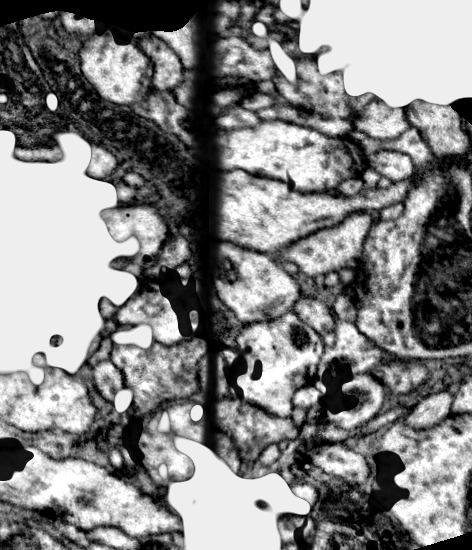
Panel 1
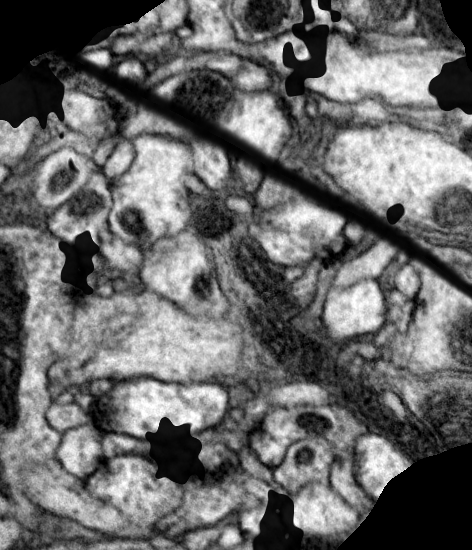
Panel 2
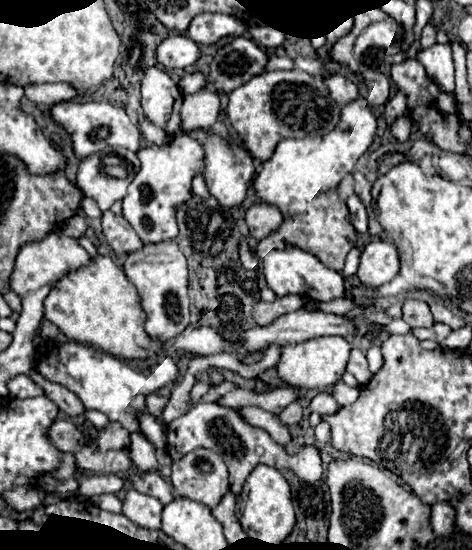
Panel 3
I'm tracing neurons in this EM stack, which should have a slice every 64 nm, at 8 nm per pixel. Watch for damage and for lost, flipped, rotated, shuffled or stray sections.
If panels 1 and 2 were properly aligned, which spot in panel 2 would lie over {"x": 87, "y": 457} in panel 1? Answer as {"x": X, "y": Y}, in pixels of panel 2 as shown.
{"x": 339, "y": 106}

